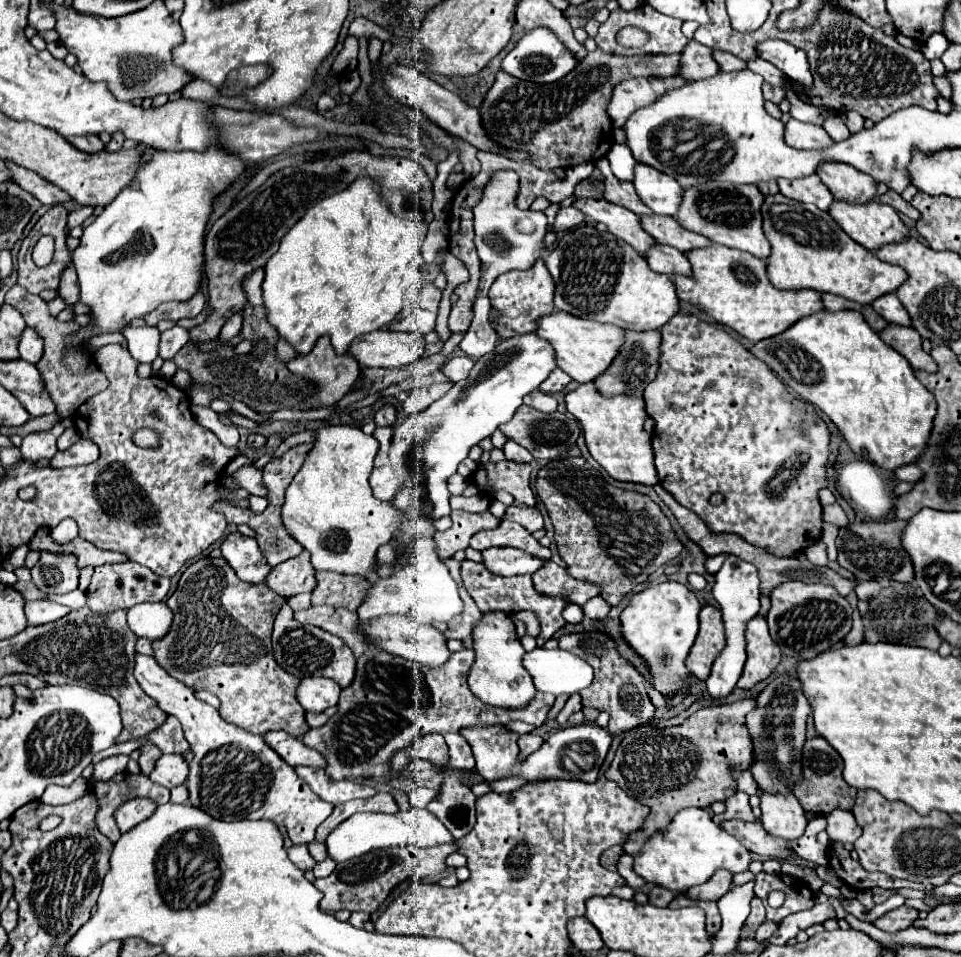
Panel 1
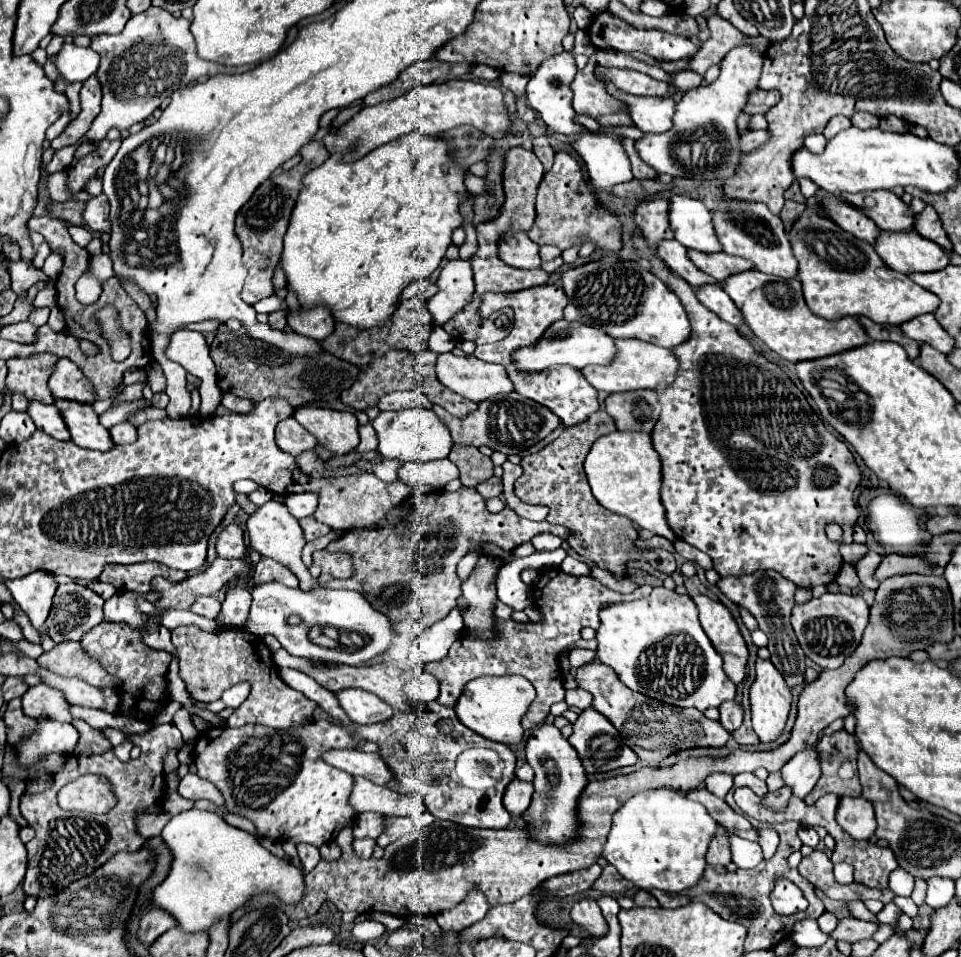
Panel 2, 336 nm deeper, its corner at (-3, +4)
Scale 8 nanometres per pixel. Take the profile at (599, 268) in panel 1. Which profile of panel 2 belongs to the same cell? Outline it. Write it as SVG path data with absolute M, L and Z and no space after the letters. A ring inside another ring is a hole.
M604 253L598 261L568 267L560 273L568 305L564 319L602 329L606 335L632 337L672 349L688 339L690 323L680 299L648 269L636 261L624 261L618 253Z

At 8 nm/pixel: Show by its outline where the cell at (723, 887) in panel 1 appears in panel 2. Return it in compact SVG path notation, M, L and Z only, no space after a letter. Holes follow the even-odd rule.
M720 829L720 833L712 839L712 845L710 845L708 855L706 855L706 863L712 867L716 867L716 865L726 867L730 863L730 845L728 845L728 839L724 835L724 829Z

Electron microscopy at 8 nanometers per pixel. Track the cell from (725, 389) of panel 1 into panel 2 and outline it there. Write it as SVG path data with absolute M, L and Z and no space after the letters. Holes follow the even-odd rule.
M634 233L632 235L632 245L638 253L638 257L642 257L648 265L650 265L650 271L660 277L676 295L678 299L682 301L686 313L688 313L688 319L690 319L690 337L682 343L682 345L676 345L672 347L672 353L674 357L678 359L678 371L676 371L676 377L670 385L666 387L658 387L658 401L662 405L662 413L660 413L660 419L656 421L654 425L654 431L652 431L652 443L654 443L654 449L656 453L660 455L660 461L662 461L662 505L666 509L666 519L668 519L668 525L670 529L676 533L678 539L690 543L692 547L708 553L714 561L714 569L720 573L720 577L728 577L728 575L744 575L744 573L752 573L752 571L758 571L758 569L774 569L774 571L780 571L784 573L784 577L788 577L790 581L794 581L798 587L814 587L814 585L826 585L830 581L834 581L836 573L840 571L840 565L842 565L842 555L838 551L840 543L836 541L830 541L826 537L826 525L830 523L836 523L842 527L844 535L842 535L842 543L852 543L852 525L856 523L858 519L858 511L854 507L854 501L852 501L852 495L854 495L854 489L858 487L860 483L860 471L854 463L854 457L852 457L852 451L848 449L848 445L844 441L840 441L838 437L834 437L826 427L824 423L820 421L820 417L814 413L814 409L810 407L810 403L806 401L806 397L802 395L802 391L792 383L792 379L774 363L770 363L768 359L764 359L738 331L734 325L726 323L726 321L720 321L720 317L716 313L712 313L710 309L706 309L694 295L694 289L684 281L680 279L678 275L674 275L666 263L662 259L656 257L654 249L646 243L646 239L640 235L640 233Z

